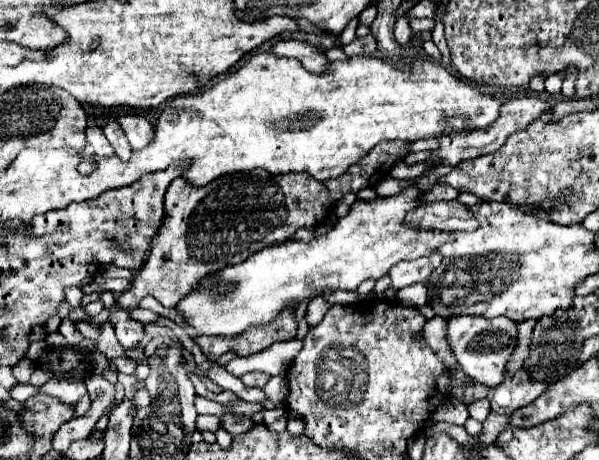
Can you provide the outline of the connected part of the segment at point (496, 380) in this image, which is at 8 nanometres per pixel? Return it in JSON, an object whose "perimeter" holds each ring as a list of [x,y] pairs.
{"perimeter":[[[453,316],[447,320],[447,342],[467,376],[479,384],[493,388],[503,382],[507,360],[517,344],[517,328],[511,320],[505,318],[487,320],[481,316]]]}

